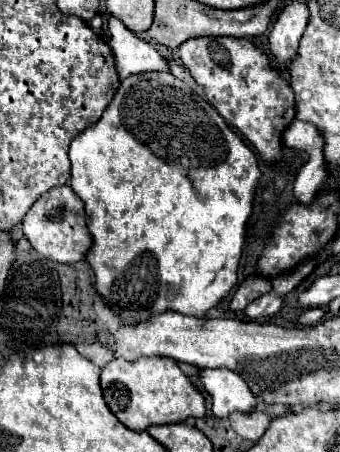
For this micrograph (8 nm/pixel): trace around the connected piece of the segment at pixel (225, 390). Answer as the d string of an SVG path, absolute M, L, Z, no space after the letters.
M200 368L198 378L212 396L214 416L226 418L230 412L252 412L256 408L256 398L244 378L228 368Z

